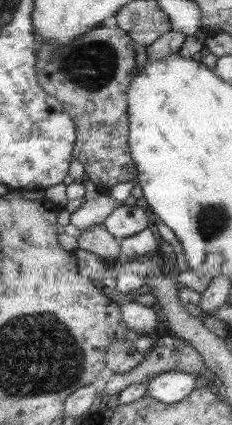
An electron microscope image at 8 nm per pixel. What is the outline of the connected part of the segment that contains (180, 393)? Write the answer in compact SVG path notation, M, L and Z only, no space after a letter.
M185 371L165 372L148 383L147 395L165 404L175 404L189 397L196 389L195 386L196 375Z

